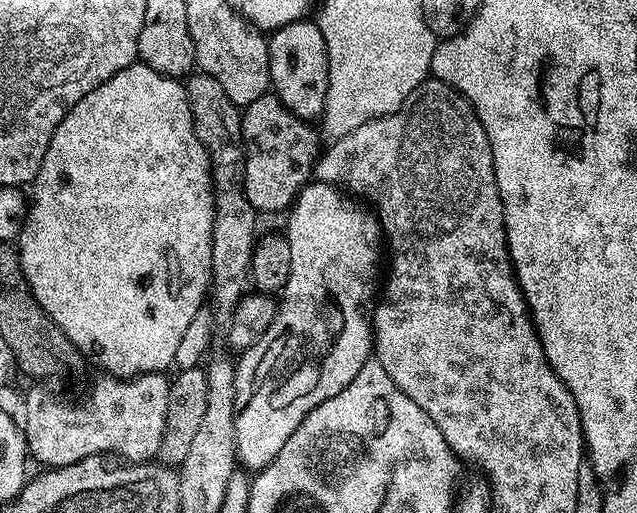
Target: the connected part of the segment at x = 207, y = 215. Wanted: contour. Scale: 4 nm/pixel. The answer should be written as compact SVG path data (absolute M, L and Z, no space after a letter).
M135 62L119 70L119 74L107 78L103 86L95 86L91 94L79 98L79 102L71 106L63 122L59 122L55 134L51 134L51 146L47 146L47 154L43 154L43 166L39 166L39 174L32 182L31 191L31 207L19 237L19 251L23 274L39 306L43 306L55 326L67 334L69 341L80 350L86 361L93 363L94 360L102 373L128 378L142 372L164 373L169 370L165 368L172 369L175 350L187 326L191 326L191 318L195 318L197 311L206 303L213 283L213 175L209 169L209 154L195 134L184 83Z

